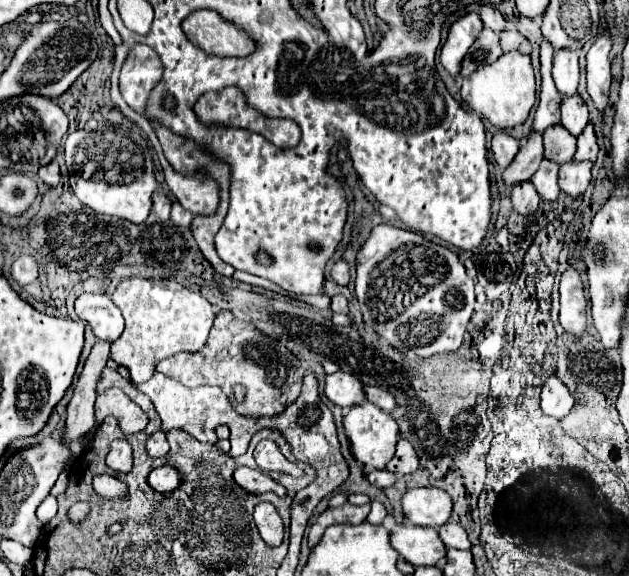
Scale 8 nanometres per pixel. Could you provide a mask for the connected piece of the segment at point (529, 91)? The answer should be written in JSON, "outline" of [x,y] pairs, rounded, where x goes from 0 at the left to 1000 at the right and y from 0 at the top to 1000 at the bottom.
{"outline":[[[812,89],[797,95],[797,102],[790,102],[787,109],[758,120],[758,127],[736,137],[733,168],[755,196],[768,200],[781,217],[793,224],[812,224],[819,217],[828,217],[851,182],[851,134],[841,95]]]}

